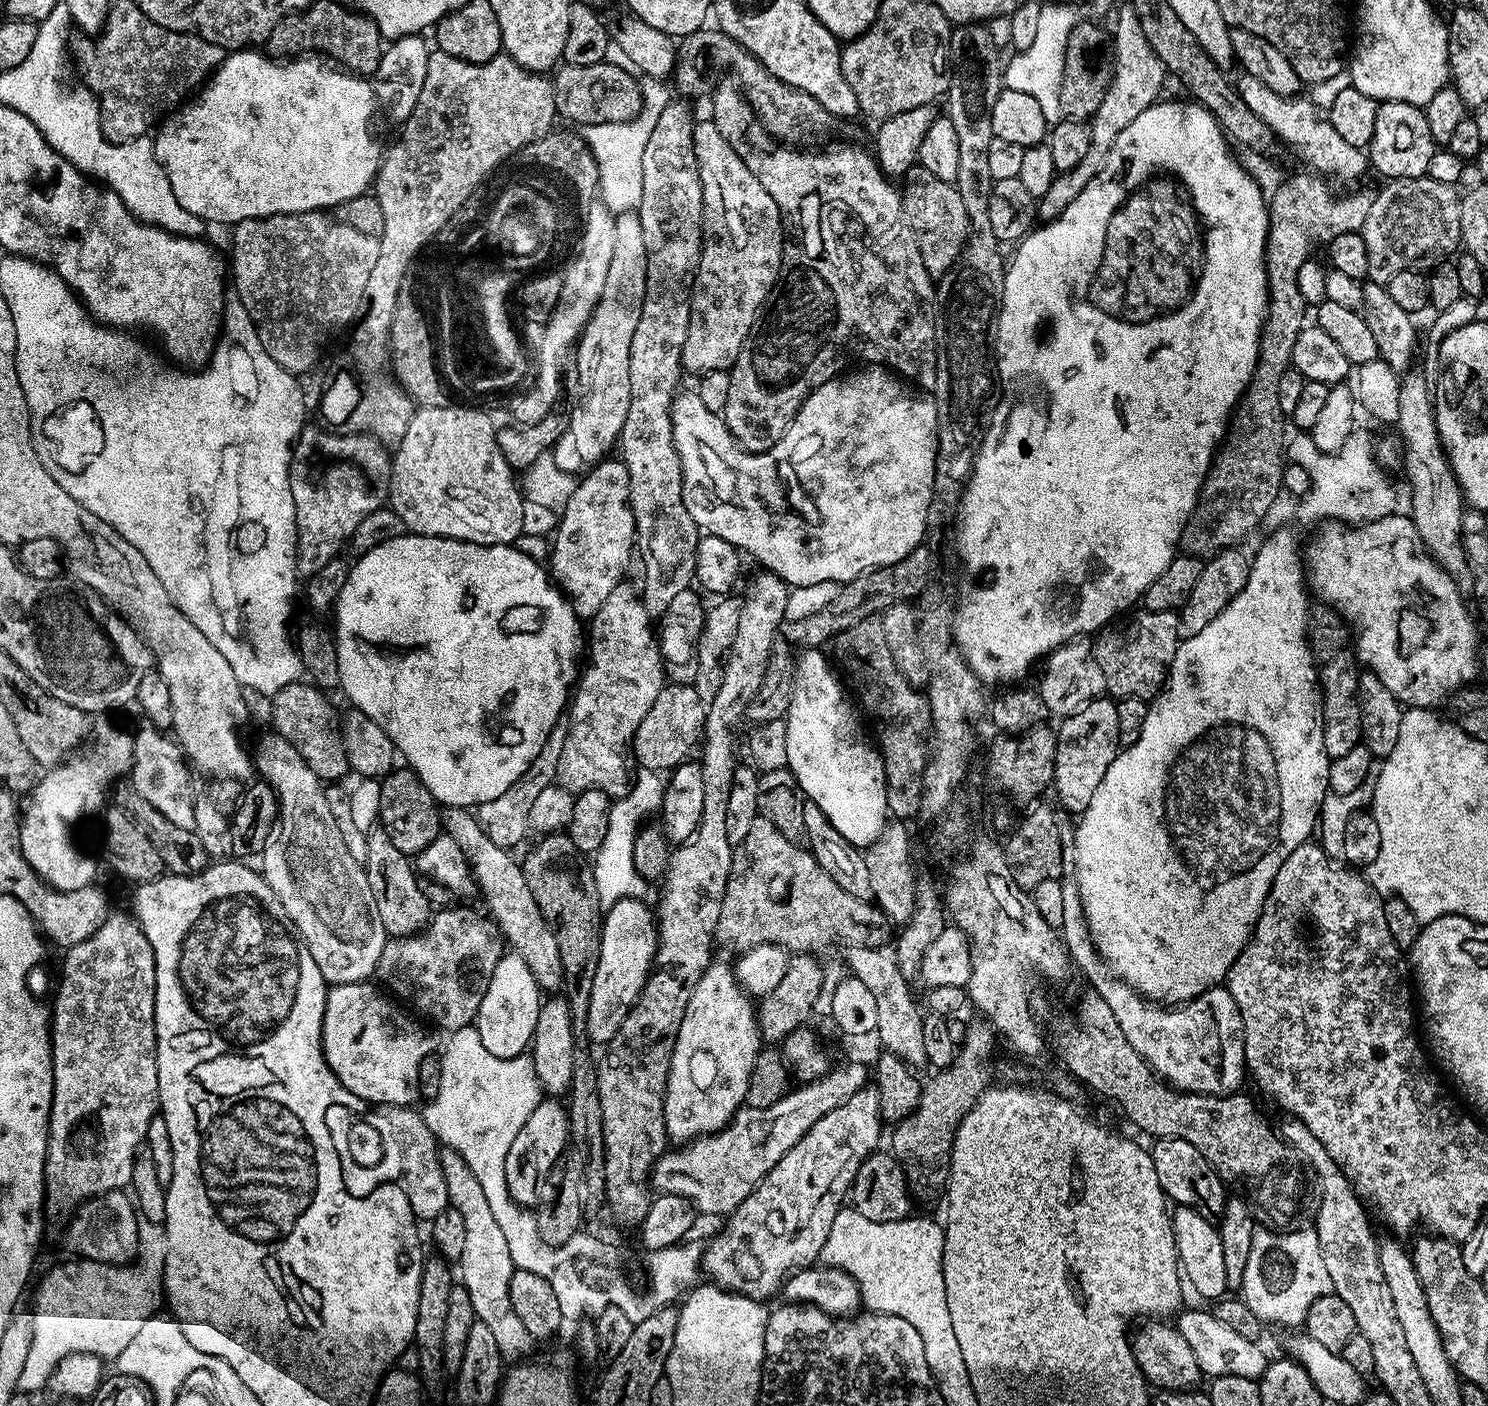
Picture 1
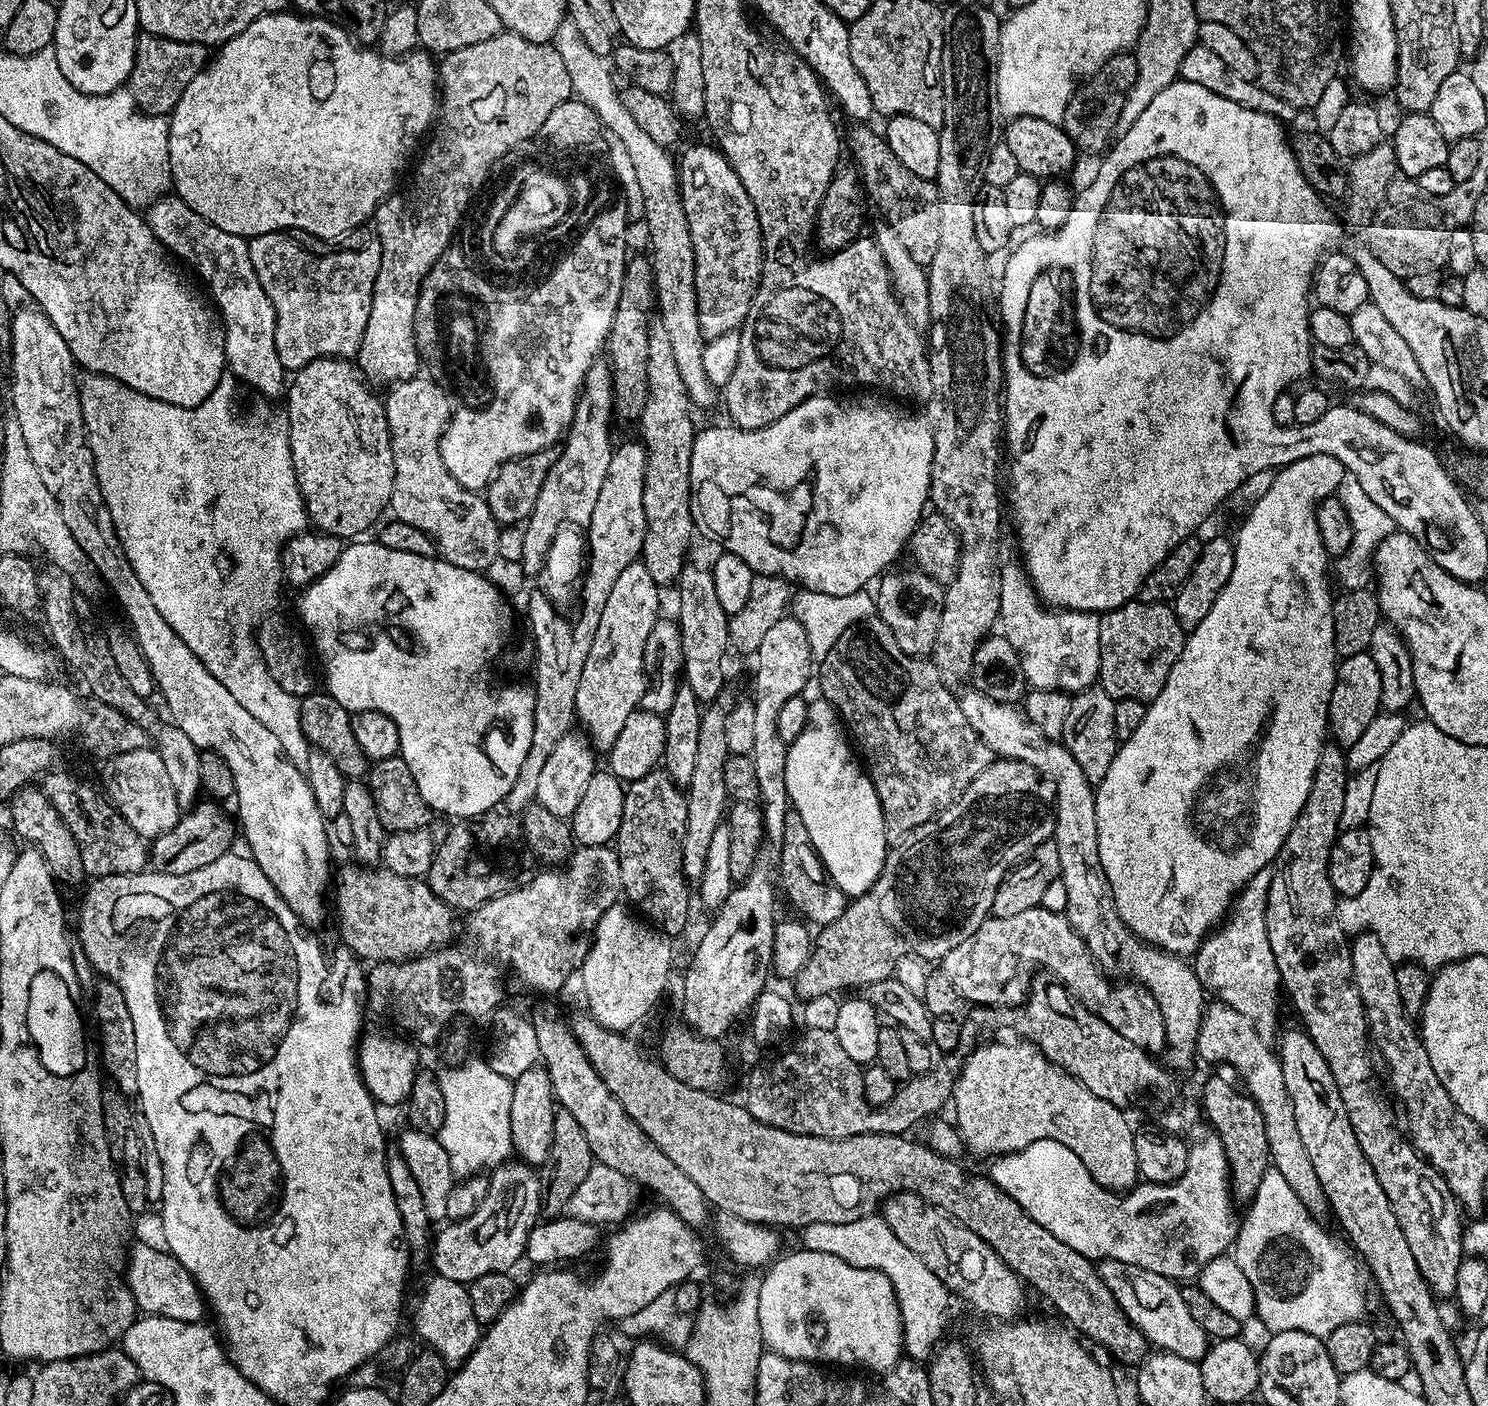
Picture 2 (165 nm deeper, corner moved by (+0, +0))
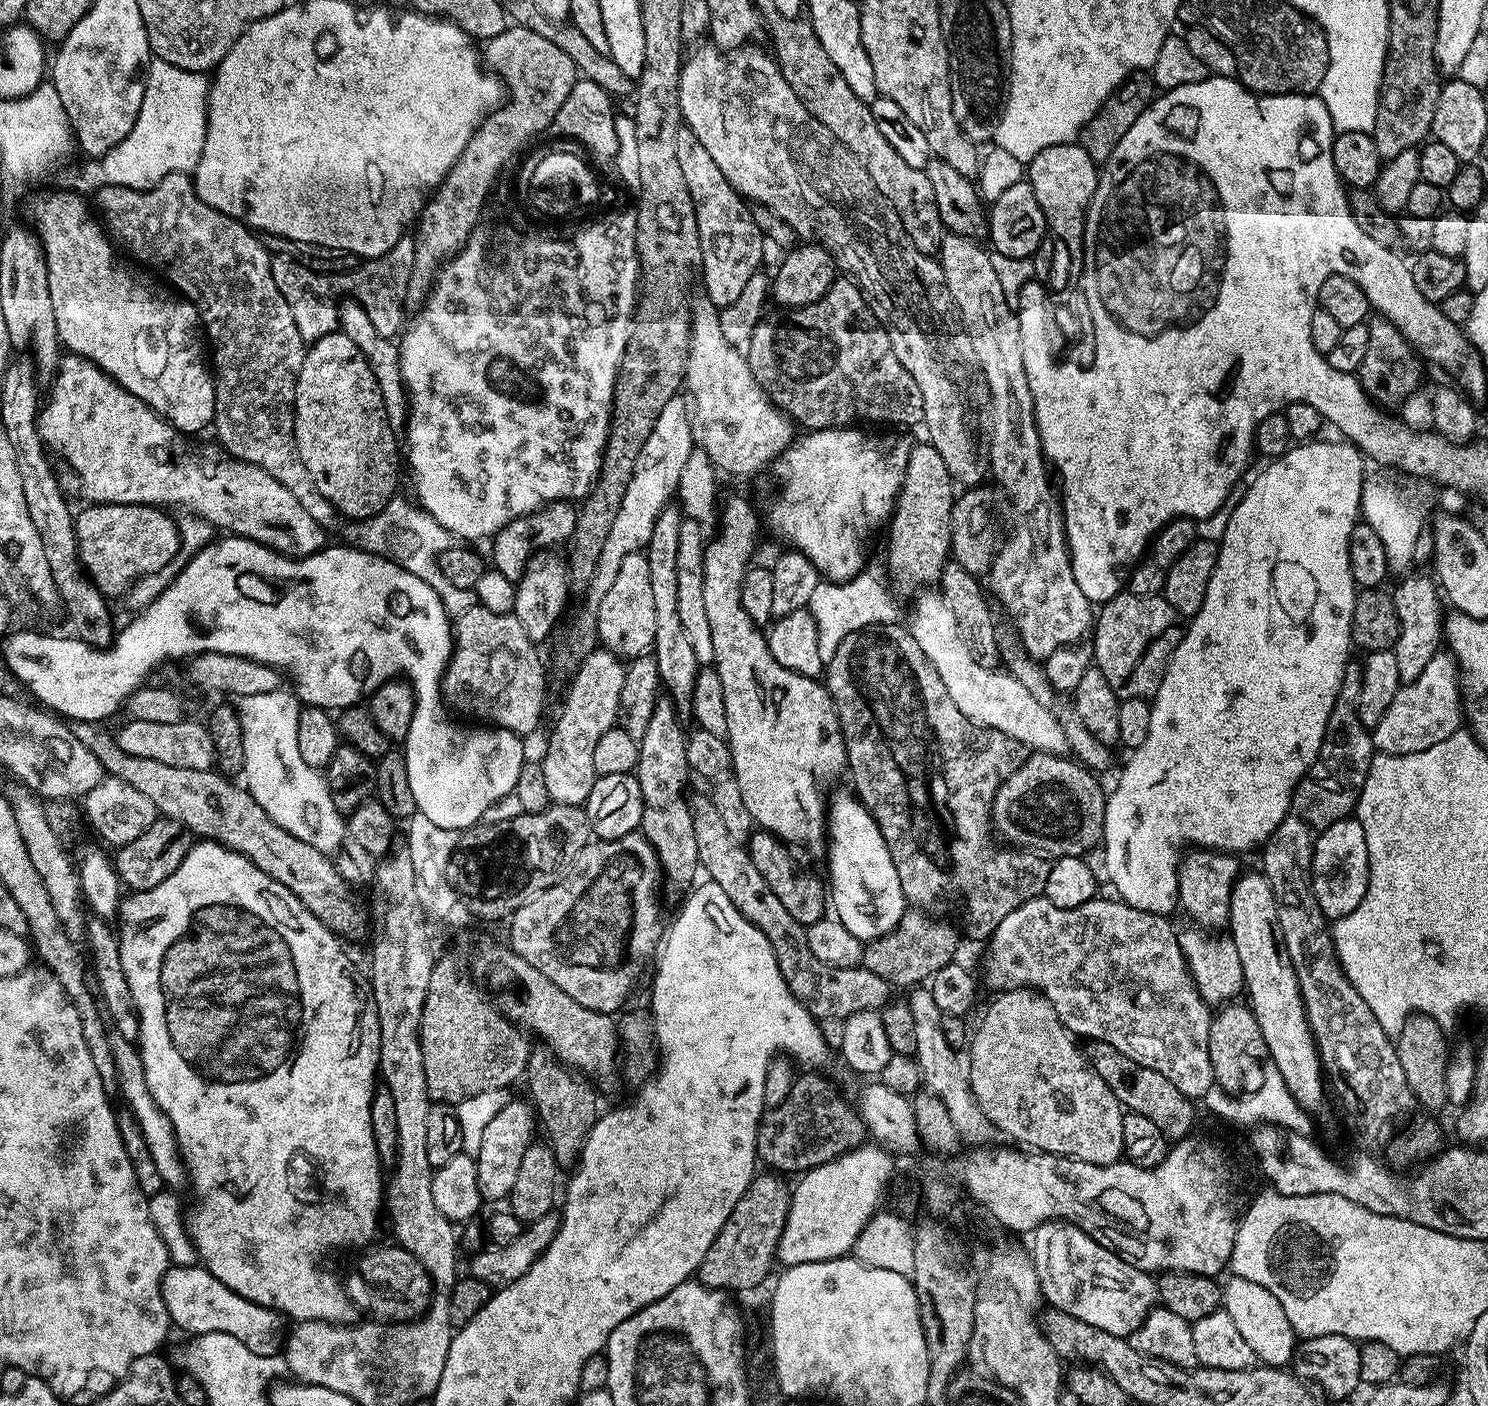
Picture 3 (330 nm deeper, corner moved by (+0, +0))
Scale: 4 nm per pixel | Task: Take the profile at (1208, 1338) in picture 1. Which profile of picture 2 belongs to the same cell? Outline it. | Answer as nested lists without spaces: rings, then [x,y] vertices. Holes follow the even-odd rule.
[[[1101,1260],[1098,1267],[1101,1278],[1106,1286],[1110,1286],[1118,1306],[1122,1306],[1130,1322],[1138,1326],[1153,1349],[1178,1354],[1178,1358],[1190,1358],[1197,1362],[1208,1353],[1209,1336],[1194,1322],[1193,1315],[1183,1301],[1181,1289],[1173,1281],[1162,1274],[1154,1274],[1150,1270],[1142,1270],[1117,1260]]]

